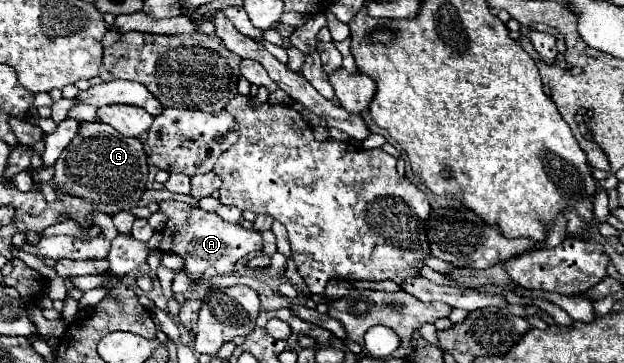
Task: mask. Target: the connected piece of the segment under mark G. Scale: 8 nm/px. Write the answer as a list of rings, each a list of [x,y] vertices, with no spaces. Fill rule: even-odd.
[[[81,122],[77,136],[61,152],[55,164],[55,178],[59,192],[81,196],[91,202],[111,202],[111,204],[135,204],[147,184],[147,156],[139,138],[123,136],[113,126],[103,122]]]

